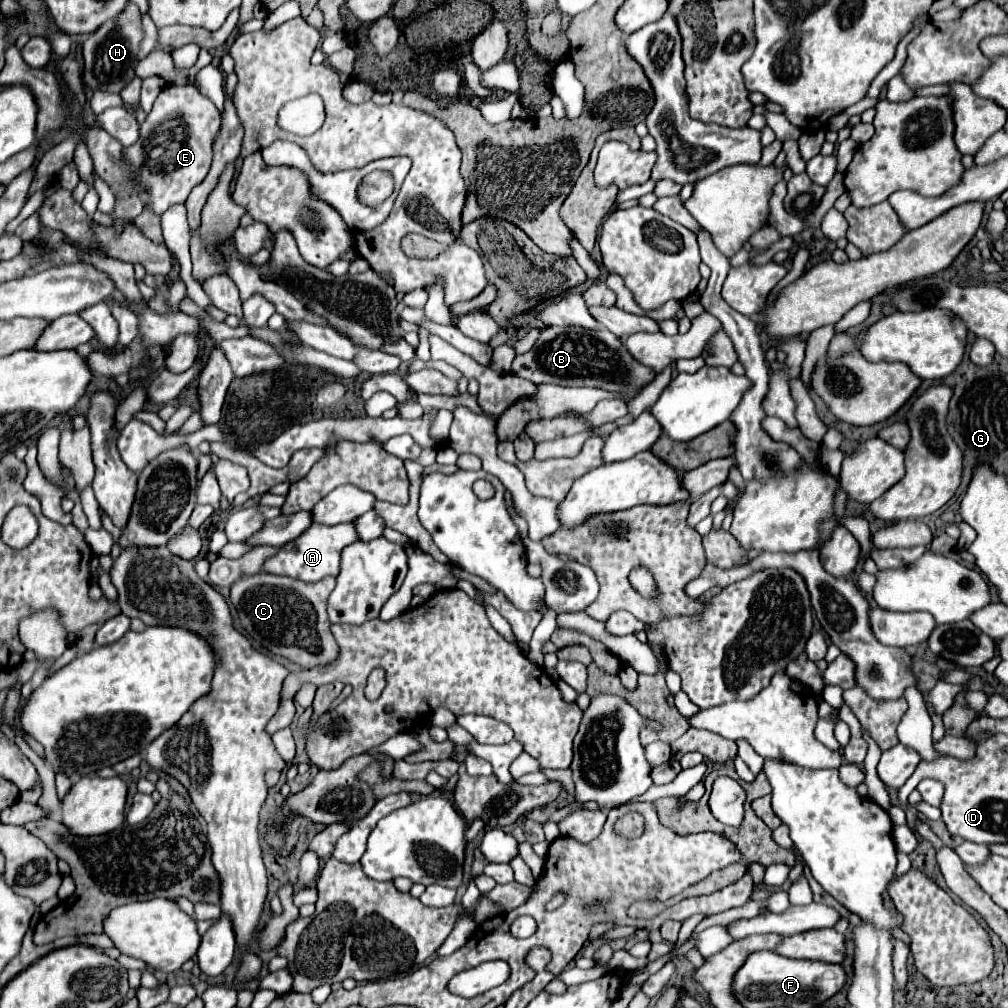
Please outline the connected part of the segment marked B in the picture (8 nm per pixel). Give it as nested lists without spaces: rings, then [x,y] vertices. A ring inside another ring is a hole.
[[[548,326],[532,352],[514,358],[514,374],[534,384],[548,382],[558,386],[594,386],[610,392],[624,392],[628,398],[654,378],[654,370],[634,362],[624,342],[602,326],[592,330],[576,326]]]

